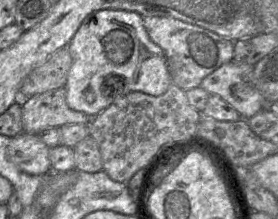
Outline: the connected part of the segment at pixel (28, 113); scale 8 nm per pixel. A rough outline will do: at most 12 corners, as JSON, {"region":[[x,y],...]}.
{"region":[[64,88],[27,99],[22,127],[39,135],[65,124],[89,124],[71,109]]}

